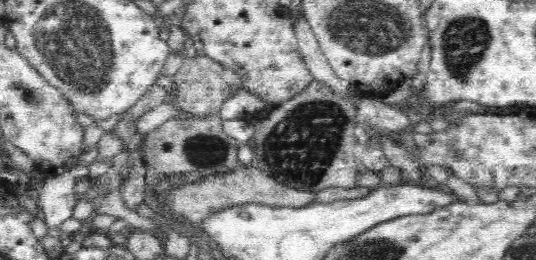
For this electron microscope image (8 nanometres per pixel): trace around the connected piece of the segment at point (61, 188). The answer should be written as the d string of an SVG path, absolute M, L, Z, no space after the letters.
M98 146L89 149L80 157L78 166L70 172L46 176L34 192L40 214L47 226L47 234L61 238L60 224L73 214L76 199L75 193L82 186L81 181L88 179L89 170L86 168L98 158Z

